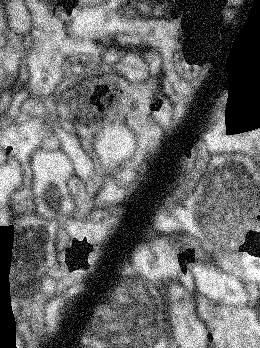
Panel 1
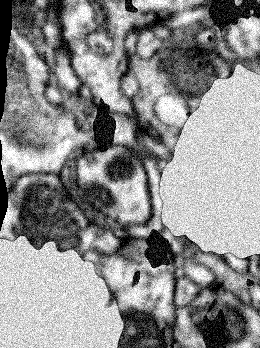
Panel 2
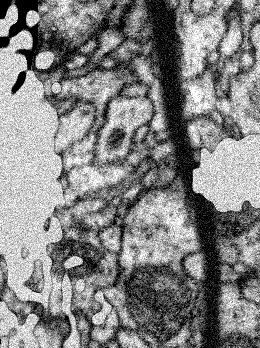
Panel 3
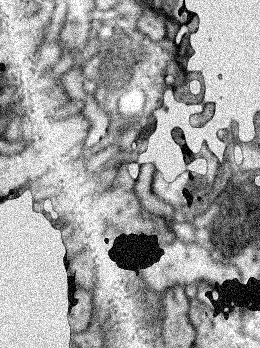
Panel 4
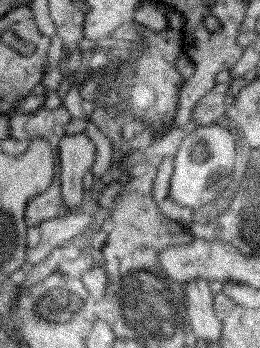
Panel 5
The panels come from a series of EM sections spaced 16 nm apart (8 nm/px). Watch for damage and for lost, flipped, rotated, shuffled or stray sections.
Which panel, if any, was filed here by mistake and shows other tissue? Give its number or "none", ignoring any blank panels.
none

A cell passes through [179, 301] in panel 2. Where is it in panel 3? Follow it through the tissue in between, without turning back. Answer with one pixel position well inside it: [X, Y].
[110, 238]

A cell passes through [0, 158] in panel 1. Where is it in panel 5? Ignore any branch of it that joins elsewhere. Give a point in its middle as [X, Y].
[11, 146]

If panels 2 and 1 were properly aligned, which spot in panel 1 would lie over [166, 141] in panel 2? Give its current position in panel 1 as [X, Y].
[131, 175]

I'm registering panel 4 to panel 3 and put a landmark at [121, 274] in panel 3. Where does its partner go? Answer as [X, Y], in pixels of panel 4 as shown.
[95, 316]

